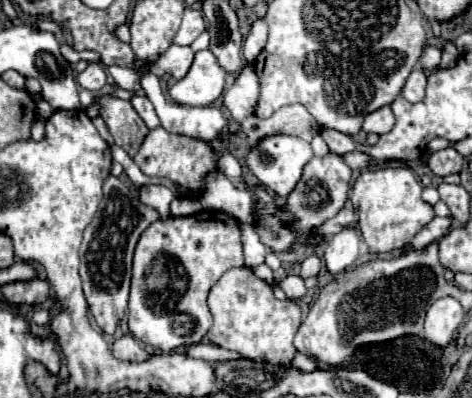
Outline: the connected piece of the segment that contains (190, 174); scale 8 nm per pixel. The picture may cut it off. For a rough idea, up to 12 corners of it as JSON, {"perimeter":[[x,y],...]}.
{"perimeter":[[149,131],[135,163],[145,175],[203,191],[217,169],[205,141]]}

